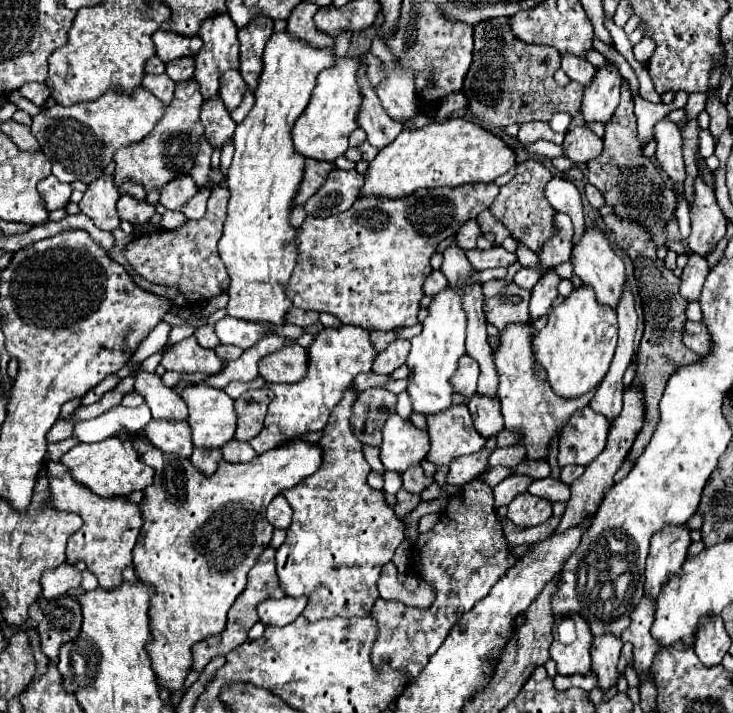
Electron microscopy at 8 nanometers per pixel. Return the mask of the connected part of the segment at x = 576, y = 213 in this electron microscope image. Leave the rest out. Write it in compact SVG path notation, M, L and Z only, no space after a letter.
M553 177L547 187L545 187L545 197L547 201L553 205L555 211L567 213L573 219L575 225L575 233L573 233L573 245L577 245L585 233L585 225L583 225L583 205L581 205L581 195L577 191L577 187L563 179L563 177Z

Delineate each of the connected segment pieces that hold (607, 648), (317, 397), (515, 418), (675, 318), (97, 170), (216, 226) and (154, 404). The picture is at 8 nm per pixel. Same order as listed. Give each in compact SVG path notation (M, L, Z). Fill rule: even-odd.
M603 635L603 637L593 639L593 647L591 647L593 665L591 665L591 669L595 671L597 681L599 681L599 689L603 693L617 687L617 679L619 679L617 663L619 663L621 647L623 647L621 639L615 639L613 635Z
M343 325L341 329L323 329L307 351L311 355L307 379L291 385L269 385L269 389L273 389L275 393L275 399L269 403L269 413L265 417L261 433L249 441L257 455L279 447L289 439L313 431L323 431L333 407L339 405L357 373L371 371L371 365L377 357L377 349L373 347L369 333L355 325Z
M511 325L501 333L501 347L495 351L495 363L501 379L499 401L505 417L505 429L519 435L519 445L525 447L527 459L547 459L553 439L561 433L577 409L589 405L593 391L583 395L583 399L559 399L549 387L543 387L535 375L535 361L531 359L531 327L527 325Z
M605 215L603 223L615 235L615 245L619 249L623 249L629 255L629 259L633 261L637 289L639 289L639 297L643 301L645 331L643 331L643 339L641 339L639 351L637 351L637 375L635 375L633 383L641 387L641 393L645 399L645 421L643 421L643 429L639 431L639 435L627 455L627 461L635 463L641 457L641 453L645 451L645 447L659 423L659 401L661 401L667 379L675 371L685 367L687 363L699 363L701 357L695 355L691 349L687 349L681 339L683 325L687 321L687 317L685 317L687 301L679 295L679 279L665 267L663 261L657 259L651 235L647 235L645 231L639 231L639 227L631 227L631 223L619 223L619 219L615 219L615 215Z
M137 87L131 95L119 95L117 91L107 91L97 101L77 103L77 105L55 105L51 109L39 111L33 117L31 133L41 143L41 151L53 163L53 175L63 183L83 181L91 183L103 175L103 169L111 163L119 147L129 147L139 143L163 117L165 103L155 99L145 87Z
M215 187L211 191L207 213L199 221L187 221L183 227L173 231L153 231L143 233L141 237L133 239L127 249L125 257L133 265L133 269L149 281L161 285L177 285L189 303L199 303L203 299L217 297L227 291L229 275L225 271L223 261L219 259L217 241L221 239L221 229L225 221L225 209L229 201L229 191L225 187Z
M137 371L135 391L145 397L145 403L149 405L153 419L167 419L171 423L187 421L187 417L189 417L187 403L173 389L165 387L161 383L159 375L155 375L155 373L149 375L149 373Z

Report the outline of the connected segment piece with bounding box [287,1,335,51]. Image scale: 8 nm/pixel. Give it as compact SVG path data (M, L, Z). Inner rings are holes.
M301 1L299 7L295 7L295 11L291 13L291 19L287 21L287 33L299 41L309 43L315 49L331 49L335 47L333 37L323 35L321 31L317 31L315 23L313 23L313 15L317 13L317 7L311 7L311 3Z

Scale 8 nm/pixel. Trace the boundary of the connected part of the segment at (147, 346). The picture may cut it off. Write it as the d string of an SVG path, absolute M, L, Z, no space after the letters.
M161 321L161 323L149 333L149 337L147 337L145 341L141 341L141 345L137 347L137 351L131 355L131 357L133 357L133 365L135 365L137 361L141 363L141 361L147 359L149 355L161 351L161 349L165 347L165 343L167 343L169 331L171 331L171 327L169 327L165 321Z

